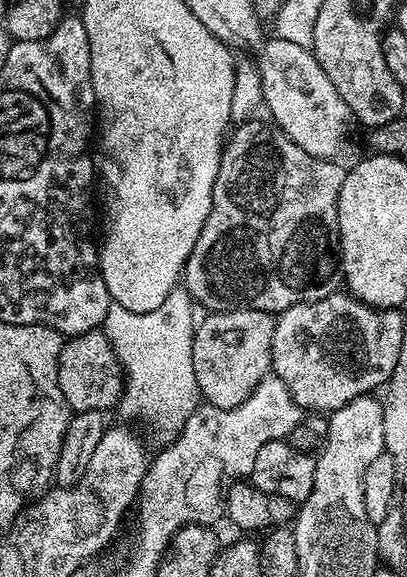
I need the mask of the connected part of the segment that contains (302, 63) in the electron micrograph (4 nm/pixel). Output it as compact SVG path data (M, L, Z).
M276 39L260 48L257 63L261 70L264 105L266 109L269 108L274 118L272 121L279 130L286 133L295 145L301 146L311 157L317 157L320 160L340 159L339 156L349 148L350 111L312 51L301 47L299 43Z

